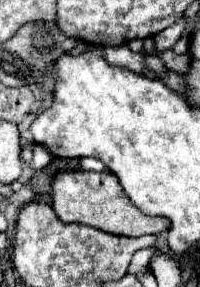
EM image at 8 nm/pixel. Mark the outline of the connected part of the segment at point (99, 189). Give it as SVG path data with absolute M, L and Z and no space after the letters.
M72 170L56 176L52 184L52 208L62 222L78 222L92 228L98 228L108 234L118 236L142 236L142 234L160 234L168 230L168 220L162 216L142 214L132 200L124 194L118 178L110 172L84 172Z

